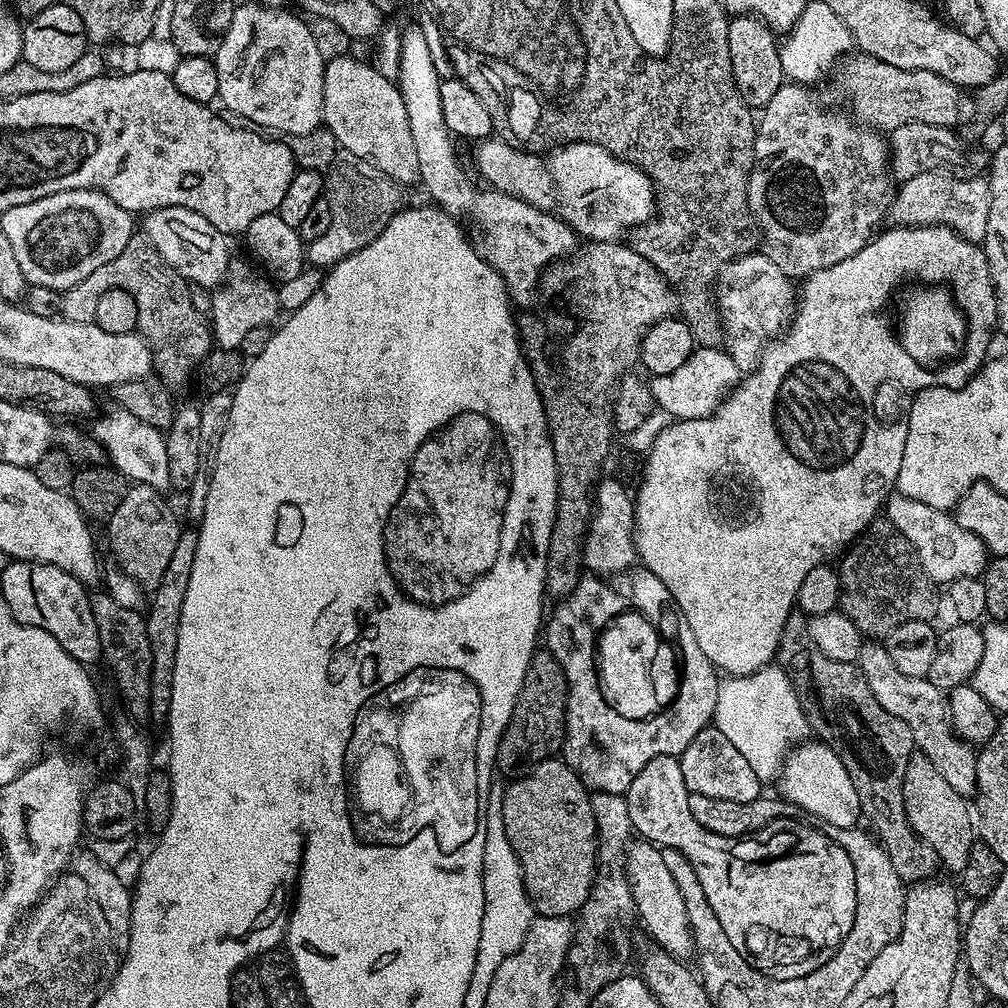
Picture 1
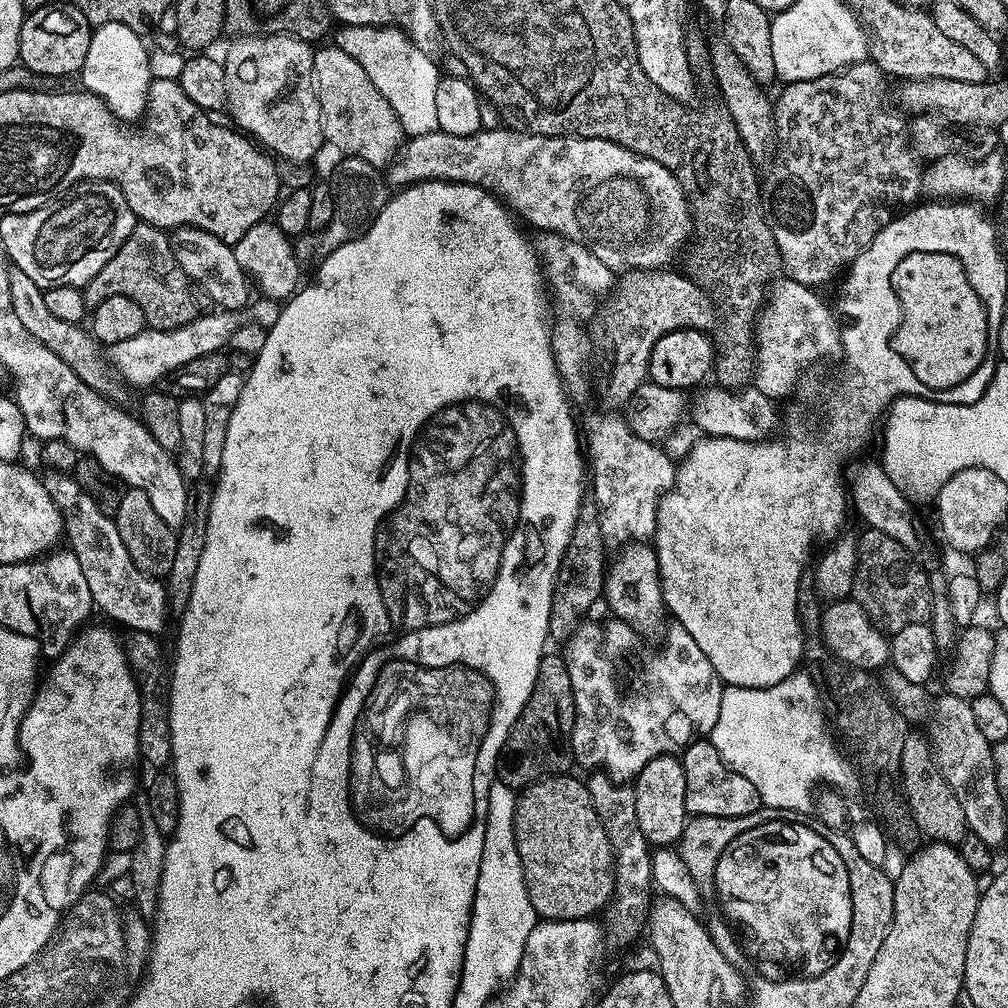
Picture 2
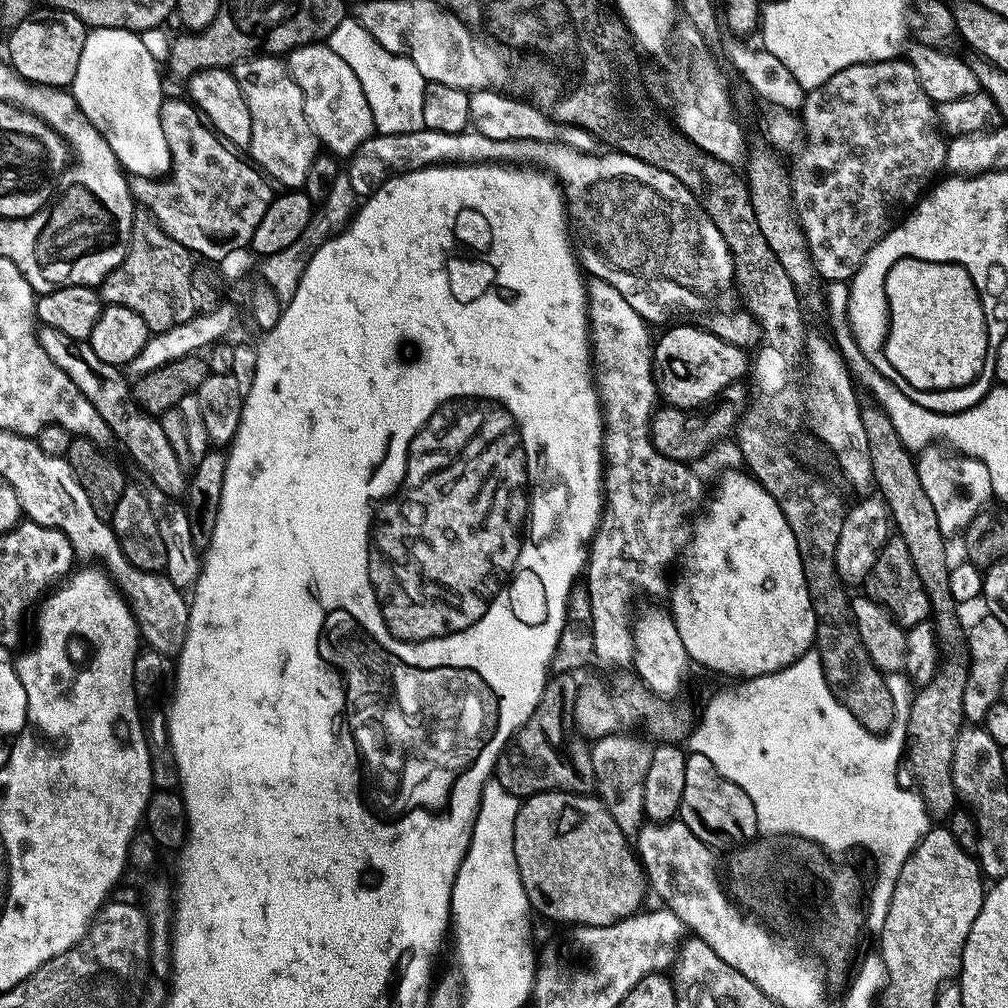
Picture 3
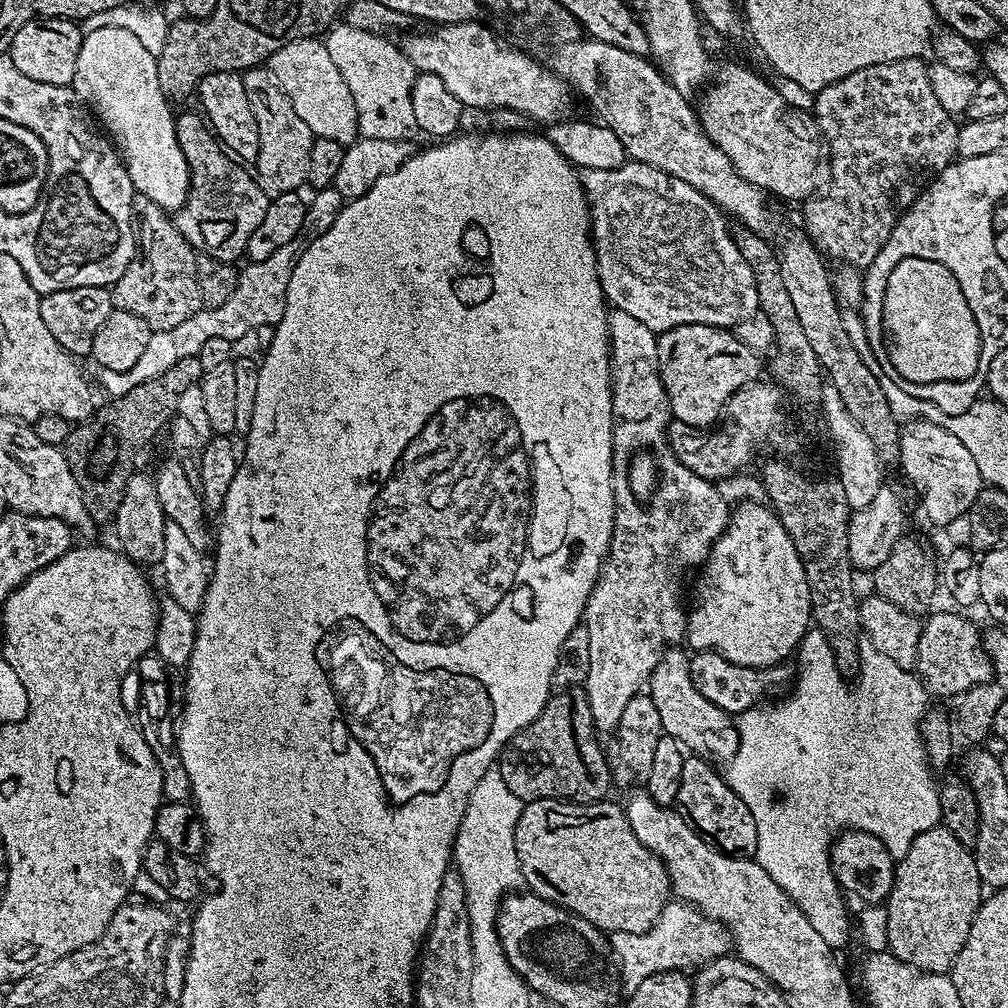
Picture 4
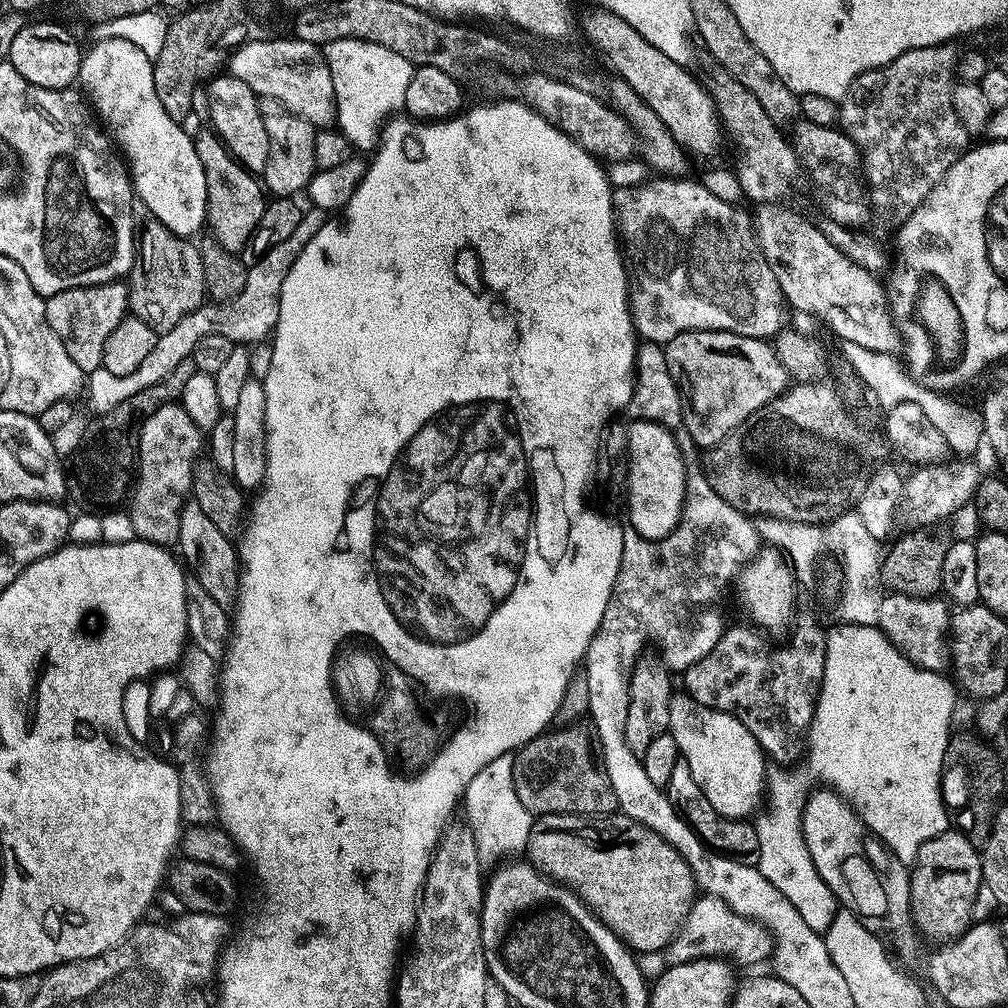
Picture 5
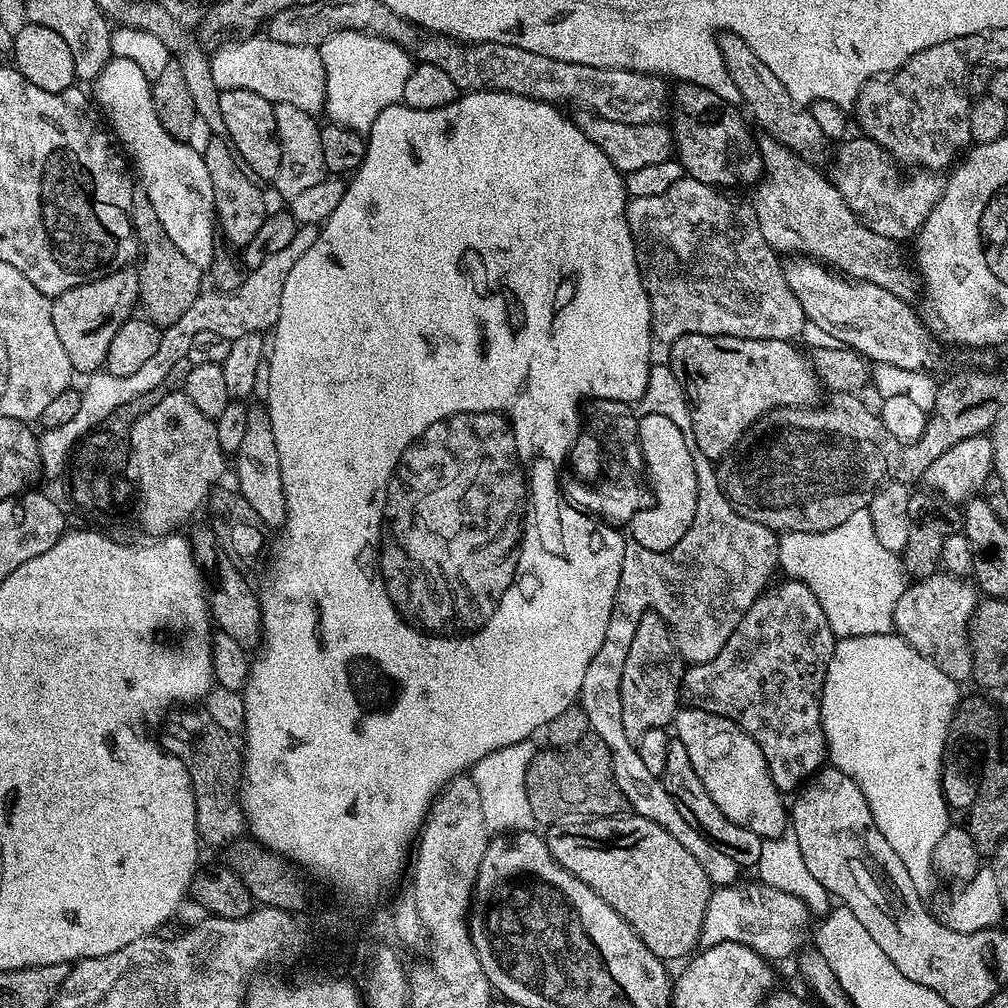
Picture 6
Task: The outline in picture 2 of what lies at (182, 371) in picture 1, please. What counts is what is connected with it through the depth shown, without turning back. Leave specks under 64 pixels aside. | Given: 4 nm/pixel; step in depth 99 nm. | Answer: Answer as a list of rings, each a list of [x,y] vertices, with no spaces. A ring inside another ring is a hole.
[[[143,222],[137,223],[118,254],[114,254],[114,258],[110,258],[110,262],[106,262],[106,266],[102,266],[102,270],[98,270],[98,274],[94,274],[94,278],[90,278],[90,282],[82,288],[89,309],[98,307],[111,296],[134,298],[134,302],[142,306],[145,325],[162,329],[180,327],[198,315],[192,290],[194,288],[187,274],[176,261],[174,244],[169,233]]]

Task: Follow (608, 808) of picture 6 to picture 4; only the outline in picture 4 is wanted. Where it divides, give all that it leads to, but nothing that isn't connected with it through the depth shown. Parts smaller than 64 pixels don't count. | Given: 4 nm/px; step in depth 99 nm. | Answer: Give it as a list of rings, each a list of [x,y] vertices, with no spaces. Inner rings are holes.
[[[556,690],[549,695],[544,708],[518,734],[508,740],[507,746],[498,757],[498,767],[506,786],[522,801],[530,800],[566,800],[573,804],[599,804],[612,788],[612,772],[608,769],[608,760],[600,749],[597,733],[594,731],[592,715],[583,707],[575,708],[567,691]]]

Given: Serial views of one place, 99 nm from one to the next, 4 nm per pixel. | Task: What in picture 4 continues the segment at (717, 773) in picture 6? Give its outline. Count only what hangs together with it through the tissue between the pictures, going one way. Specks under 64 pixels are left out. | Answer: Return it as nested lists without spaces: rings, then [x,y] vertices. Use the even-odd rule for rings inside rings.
[[[676,646],[669,647],[646,681],[647,695],[651,696],[654,706],[658,706],[658,718],[662,718],[664,735],[672,736],[689,753],[705,758],[717,756],[723,762],[731,761],[738,747],[737,725],[729,713],[694,690],[689,653],[680,650]]]

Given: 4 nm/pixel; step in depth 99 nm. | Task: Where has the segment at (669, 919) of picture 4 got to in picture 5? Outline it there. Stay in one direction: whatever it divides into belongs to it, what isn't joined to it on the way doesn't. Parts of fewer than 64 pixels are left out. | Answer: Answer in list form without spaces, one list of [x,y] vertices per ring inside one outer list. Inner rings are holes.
[[[700,894],[693,899],[692,905],[685,913],[684,919],[680,921],[672,940],[662,951],[645,955],[642,964],[645,969],[660,970],[670,964],[723,958],[739,966],[739,964],[760,964],[763,960],[765,963],[771,953],[772,937],[762,925],[730,910],[730,906],[722,902],[722,898]]]

